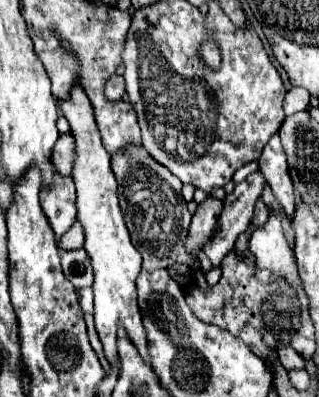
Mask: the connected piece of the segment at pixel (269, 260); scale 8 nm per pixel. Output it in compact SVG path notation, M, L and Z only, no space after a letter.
M271 214L267 224L253 232L249 240L249 250L255 256L257 268L273 270L273 274L285 278L297 290L297 294L303 296L303 286L295 268L295 256L289 248L281 218L277 218L277 214Z

